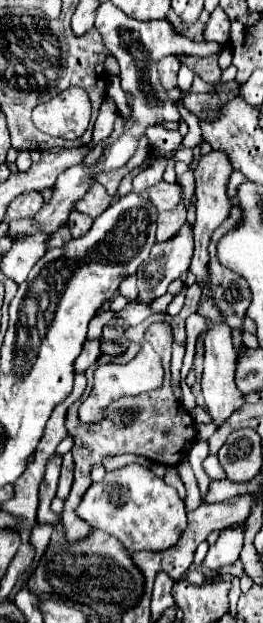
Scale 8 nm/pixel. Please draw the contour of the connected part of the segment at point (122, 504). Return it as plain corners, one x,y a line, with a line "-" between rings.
126,465
122,469
106,473
102,483
92,483
86,495
82,497
82,503
78,505
76,513
92,527
118,537
130,553
144,549
166,551
166,547
174,547
174,543
178,543
182,531
186,529
186,509
184,509
184,501
178,497
178,491
166,485
164,479
156,477
148,467
142,465

